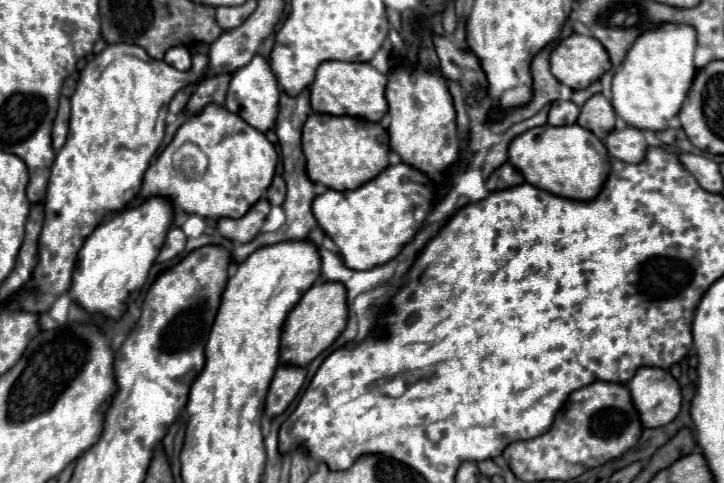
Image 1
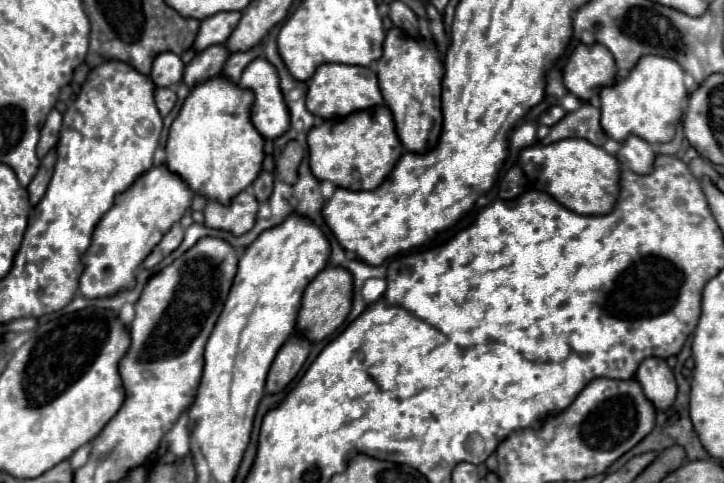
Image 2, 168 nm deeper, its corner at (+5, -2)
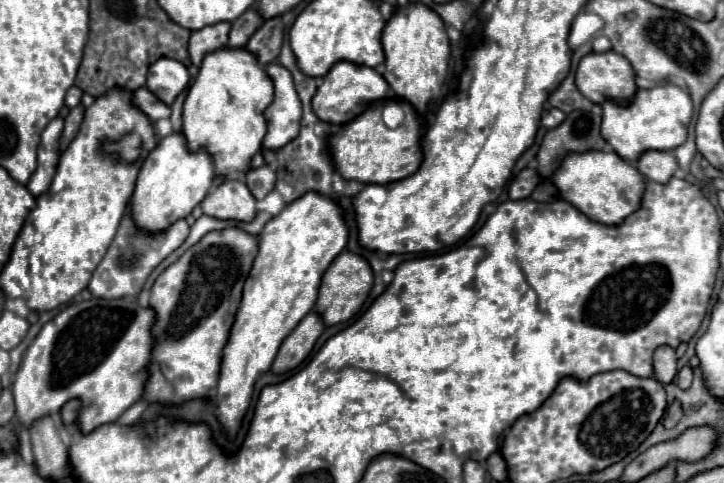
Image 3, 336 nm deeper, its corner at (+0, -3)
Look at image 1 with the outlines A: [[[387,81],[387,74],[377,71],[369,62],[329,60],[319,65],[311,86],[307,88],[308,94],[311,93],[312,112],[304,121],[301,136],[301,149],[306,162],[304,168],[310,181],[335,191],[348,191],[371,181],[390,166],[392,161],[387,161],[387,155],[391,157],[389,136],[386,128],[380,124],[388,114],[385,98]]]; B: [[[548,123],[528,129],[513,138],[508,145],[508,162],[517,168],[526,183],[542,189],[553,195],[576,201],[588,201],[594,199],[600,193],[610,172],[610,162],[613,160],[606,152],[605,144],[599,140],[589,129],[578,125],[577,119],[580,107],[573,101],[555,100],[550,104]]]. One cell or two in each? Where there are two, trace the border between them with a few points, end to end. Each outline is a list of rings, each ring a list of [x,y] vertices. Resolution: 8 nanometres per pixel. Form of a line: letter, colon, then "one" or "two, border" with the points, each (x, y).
A: two, border (312, 112), (356, 116), (373, 122), (379, 122)
B: two, border (548, 122), (550, 125), (568, 125), (575, 122)

